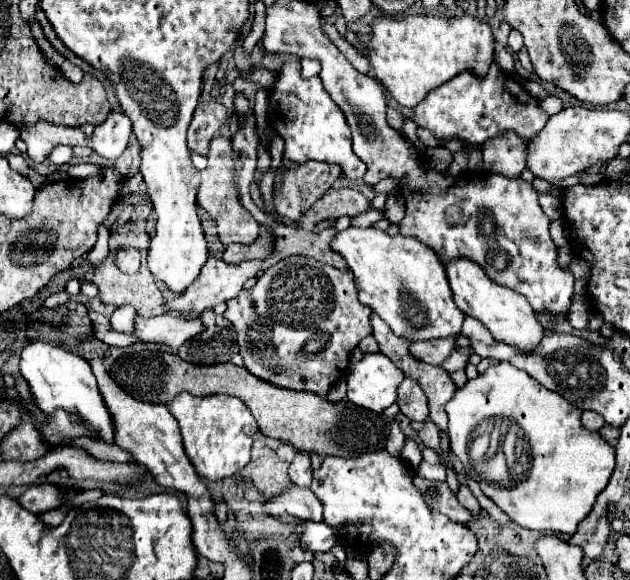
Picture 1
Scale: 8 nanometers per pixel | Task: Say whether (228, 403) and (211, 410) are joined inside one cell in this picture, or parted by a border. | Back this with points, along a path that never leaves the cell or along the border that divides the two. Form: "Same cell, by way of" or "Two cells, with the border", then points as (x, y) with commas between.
Same cell, by way of (221, 411)

